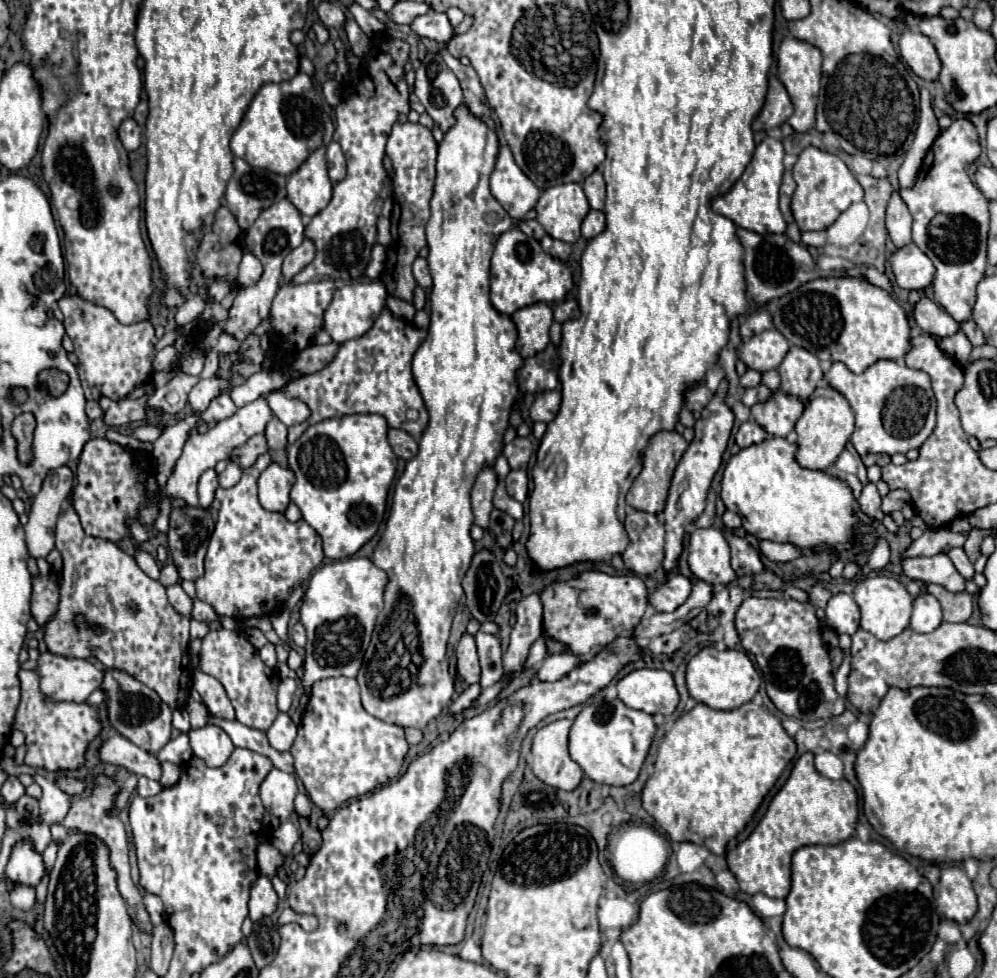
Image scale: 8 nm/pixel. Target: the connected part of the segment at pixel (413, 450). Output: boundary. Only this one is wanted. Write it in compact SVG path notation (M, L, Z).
M390 429L388 431L388 443L392 445L392 449L394 449L394 453L398 455L398 457L402 457L402 459L412 459L416 453L418 453L418 443L416 443L416 439L410 435L410 433L406 433L404 429Z

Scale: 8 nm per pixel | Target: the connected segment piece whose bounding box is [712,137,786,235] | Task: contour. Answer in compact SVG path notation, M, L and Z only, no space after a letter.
M766 137L754 151L754 157L750 165L744 169L742 177L732 185L732 189L726 195L720 195L714 199L712 209L728 219L732 219L738 227L754 231L754 233L784 233L786 221L778 209L778 191L784 175L784 147L782 141L776 141L772 137Z

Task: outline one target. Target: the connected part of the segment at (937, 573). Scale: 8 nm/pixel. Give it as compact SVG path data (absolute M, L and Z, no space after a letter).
M940 553L934 557L914 557L902 561L902 571L910 579L920 579L924 583L944 585L948 591L964 591L964 577L956 571L948 555Z

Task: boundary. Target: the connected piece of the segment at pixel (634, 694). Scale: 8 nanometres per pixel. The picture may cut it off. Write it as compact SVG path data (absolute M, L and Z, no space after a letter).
M636 669L618 681L618 697L626 707L650 715L670 715L680 697L672 673L664 669Z

